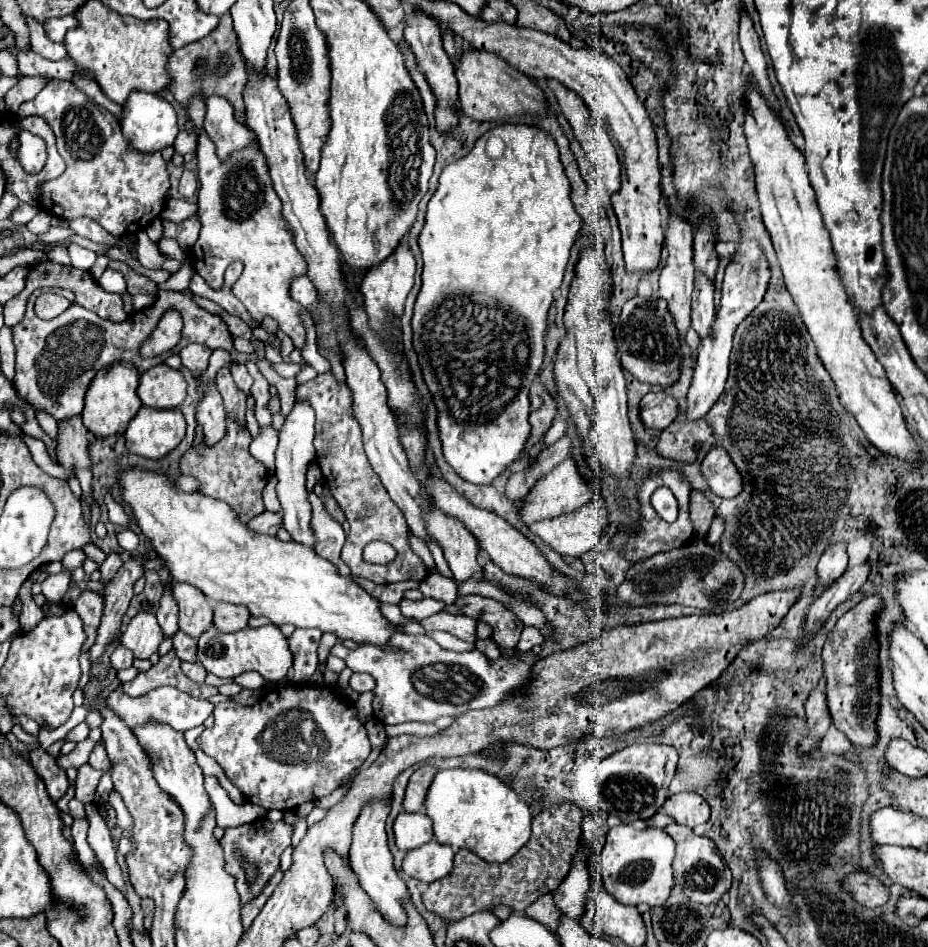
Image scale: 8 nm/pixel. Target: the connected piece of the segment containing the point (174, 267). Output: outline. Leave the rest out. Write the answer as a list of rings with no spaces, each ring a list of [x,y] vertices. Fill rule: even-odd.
[[[144,229],[137,232],[136,237],[138,242],[137,256],[142,266],[153,270],[167,270],[172,274],[181,268],[182,264],[178,260],[161,255],[157,244],[149,239]]]

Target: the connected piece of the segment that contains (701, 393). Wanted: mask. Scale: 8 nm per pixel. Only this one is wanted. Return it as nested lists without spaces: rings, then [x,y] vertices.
[[[749,241],[741,243],[733,261],[725,269],[723,297],[721,297],[721,305],[717,311],[717,319],[713,323],[713,333],[711,337],[703,339],[699,347],[699,359],[697,359],[693,381],[687,393],[687,421],[695,421],[703,417],[713,407],[713,403],[719,399],[719,395],[723,393],[727,373],[729,373],[729,353],[731,353],[731,339],[733,339],[735,327],[761,303],[767,291],[769,277],[771,277],[771,271],[769,271],[767,259],[761,253],[761,249]]]

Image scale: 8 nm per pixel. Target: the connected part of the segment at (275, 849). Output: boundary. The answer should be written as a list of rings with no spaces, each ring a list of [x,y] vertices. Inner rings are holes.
[[[259,821],[251,823],[251,825],[231,827],[231,829],[225,829],[223,839],[219,841],[223,847],[223,853],[225,853],[225,869],[237,879],[237,891],[239,891],[243,903],[257,897],[263,891],[265,883],[279,869],[279,857],[285,851],[285,847],[291,845],[291,835],[293,835],[293,825],[287,825],[283,821],[279,821],[279,829],[267,829],[261,825],[261,833],[255,833],[257,829],[259,829]],[[243,863],[251,863],[255,867],[255,881],[253,883],[247,881],[245,867],[241,867]]]

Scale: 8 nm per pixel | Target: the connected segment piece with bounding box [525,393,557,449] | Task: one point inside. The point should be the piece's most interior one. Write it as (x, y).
(541, 420)

